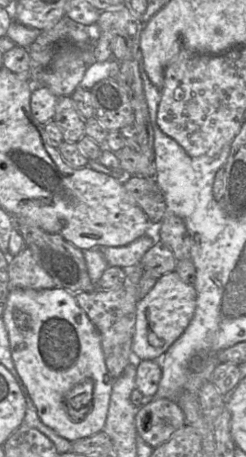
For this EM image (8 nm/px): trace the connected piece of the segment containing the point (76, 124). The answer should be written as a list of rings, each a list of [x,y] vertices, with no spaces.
[[[70,96],[58,97],[53,121],[66,142],[76,143],[85,135],[85,120],[80,116]]]

